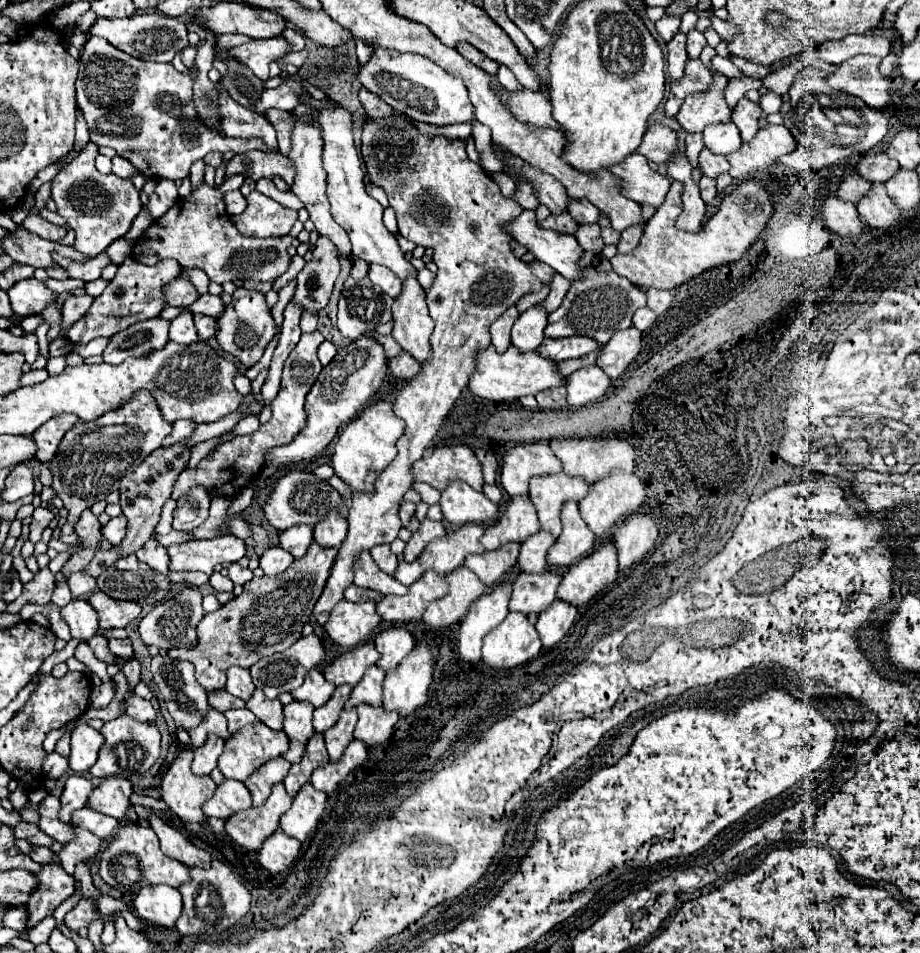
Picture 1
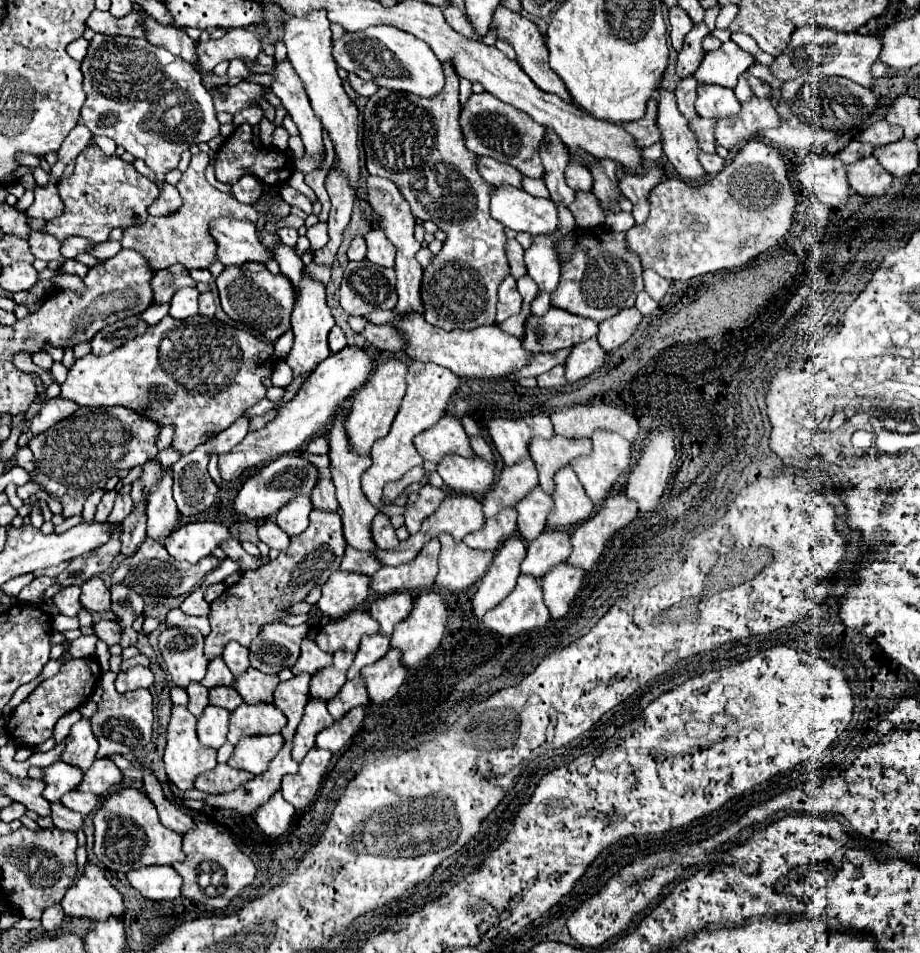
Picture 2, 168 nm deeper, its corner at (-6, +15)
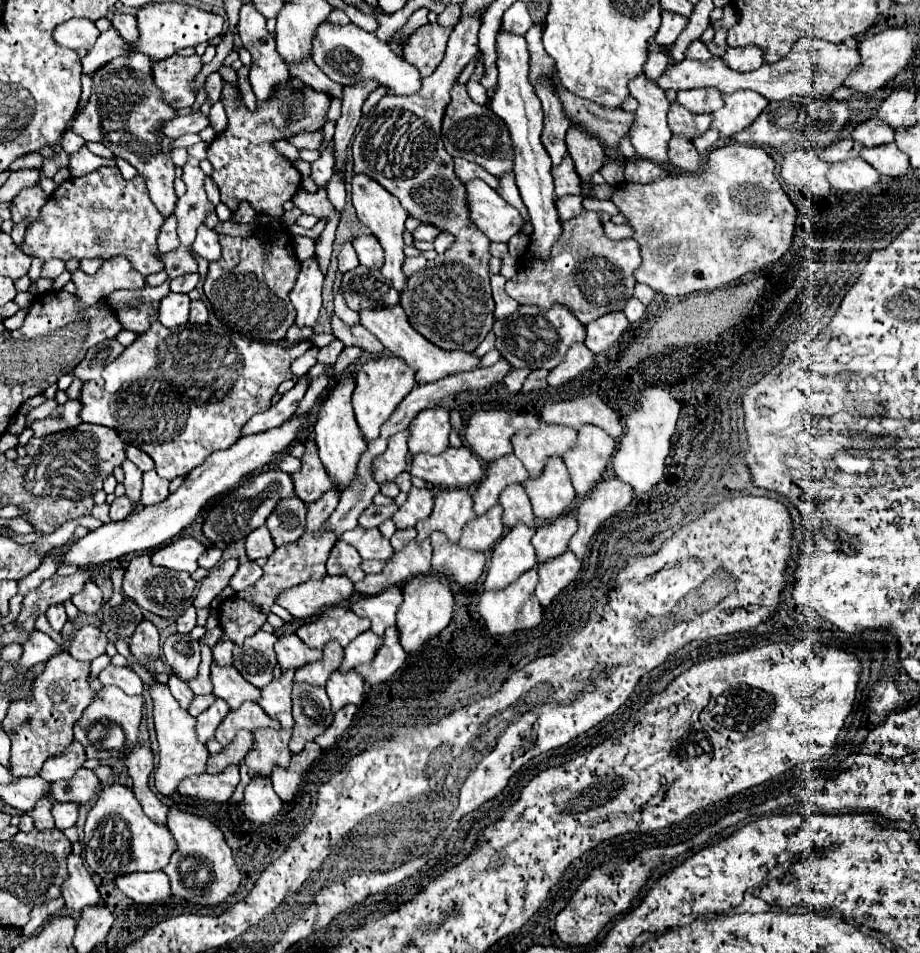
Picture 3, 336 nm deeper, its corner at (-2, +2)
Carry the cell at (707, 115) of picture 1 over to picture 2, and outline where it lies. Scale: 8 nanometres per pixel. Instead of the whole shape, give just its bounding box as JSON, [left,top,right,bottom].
[694,41,754,89]

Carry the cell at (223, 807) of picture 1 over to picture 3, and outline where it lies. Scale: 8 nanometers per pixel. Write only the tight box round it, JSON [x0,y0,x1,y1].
[178,766,240,802]

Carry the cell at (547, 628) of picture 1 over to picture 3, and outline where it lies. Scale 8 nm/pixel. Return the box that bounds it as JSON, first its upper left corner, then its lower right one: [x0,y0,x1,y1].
[536,550,580,608]

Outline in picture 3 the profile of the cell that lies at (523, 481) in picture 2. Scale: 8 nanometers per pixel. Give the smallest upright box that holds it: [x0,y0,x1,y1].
[474,454,528,516]

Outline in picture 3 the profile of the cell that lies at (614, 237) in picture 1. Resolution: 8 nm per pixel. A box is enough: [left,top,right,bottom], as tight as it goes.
[566,124,604,196]

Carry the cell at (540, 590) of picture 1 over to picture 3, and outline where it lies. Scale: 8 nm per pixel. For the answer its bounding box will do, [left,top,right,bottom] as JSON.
[532,512,576,562]

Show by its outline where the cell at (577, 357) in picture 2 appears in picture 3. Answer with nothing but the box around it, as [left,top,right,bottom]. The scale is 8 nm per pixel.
[548,342,594,386]

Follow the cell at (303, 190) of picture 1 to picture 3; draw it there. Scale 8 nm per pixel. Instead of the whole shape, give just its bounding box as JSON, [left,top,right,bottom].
[236,2,290,100]

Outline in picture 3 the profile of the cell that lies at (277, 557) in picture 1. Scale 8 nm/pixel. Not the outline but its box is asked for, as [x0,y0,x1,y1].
[246,526,274,560]

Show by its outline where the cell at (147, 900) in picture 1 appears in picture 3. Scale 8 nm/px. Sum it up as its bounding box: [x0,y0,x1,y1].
[116,870,170,904]

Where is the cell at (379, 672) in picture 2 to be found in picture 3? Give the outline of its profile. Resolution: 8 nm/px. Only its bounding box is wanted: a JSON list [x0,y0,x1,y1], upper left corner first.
[356,626,406,686]

